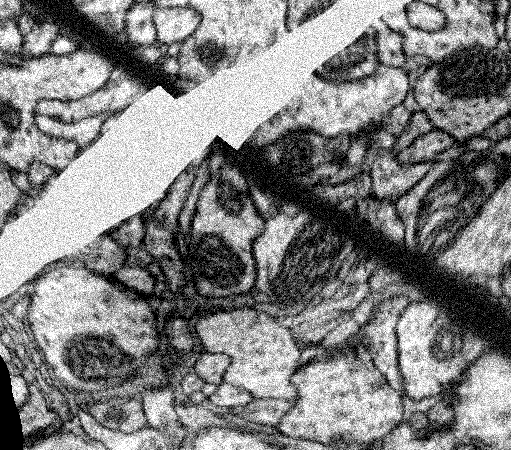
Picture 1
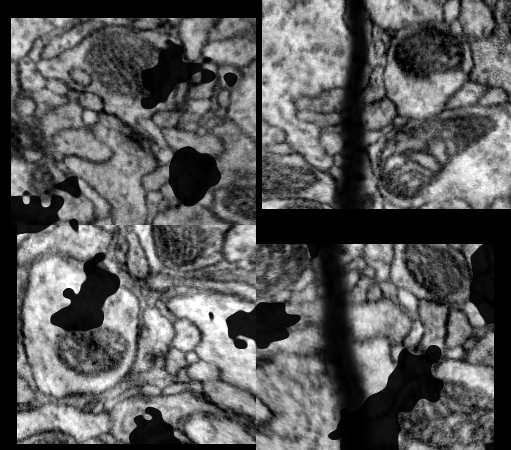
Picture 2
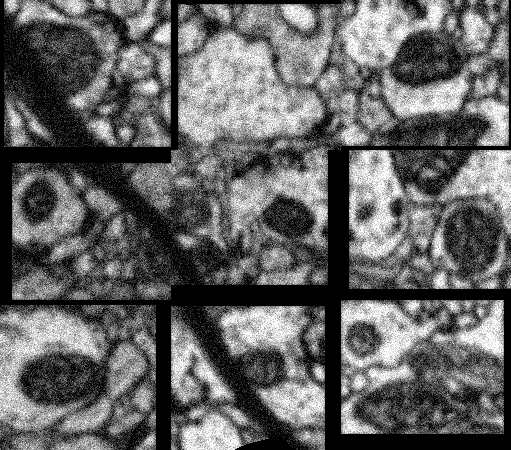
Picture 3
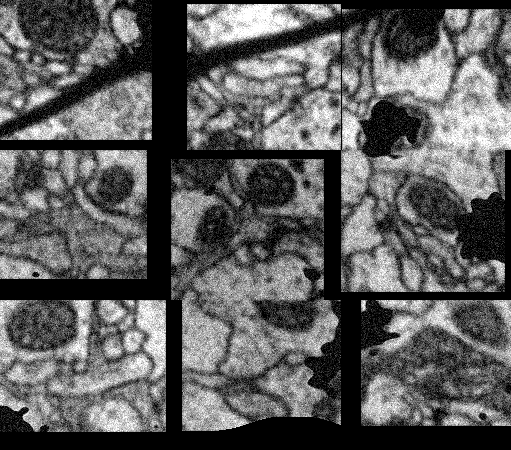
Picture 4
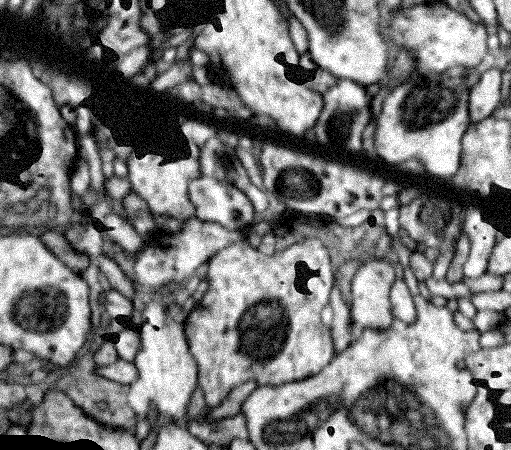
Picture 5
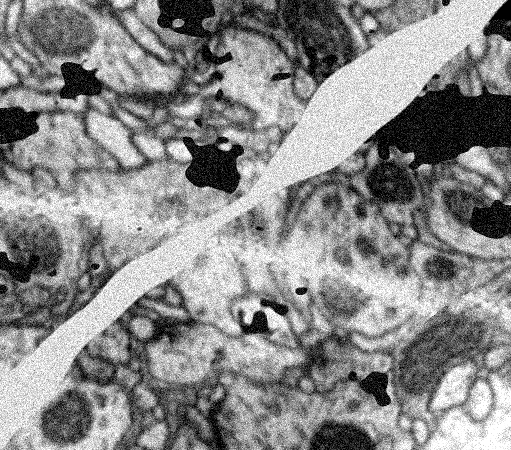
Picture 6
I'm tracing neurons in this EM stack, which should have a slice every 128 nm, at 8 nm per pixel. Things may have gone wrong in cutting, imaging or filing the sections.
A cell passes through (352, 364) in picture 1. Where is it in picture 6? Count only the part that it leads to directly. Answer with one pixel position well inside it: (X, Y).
(326, 427)

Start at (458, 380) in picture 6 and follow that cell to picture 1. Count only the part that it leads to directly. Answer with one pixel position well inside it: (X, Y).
(437, 339)

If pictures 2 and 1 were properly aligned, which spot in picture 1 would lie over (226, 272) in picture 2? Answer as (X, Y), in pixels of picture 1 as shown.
(262, 297)

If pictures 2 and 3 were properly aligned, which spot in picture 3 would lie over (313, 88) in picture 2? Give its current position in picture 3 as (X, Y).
(231, 129)

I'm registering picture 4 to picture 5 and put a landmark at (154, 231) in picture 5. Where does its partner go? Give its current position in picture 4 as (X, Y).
(131, 230)

